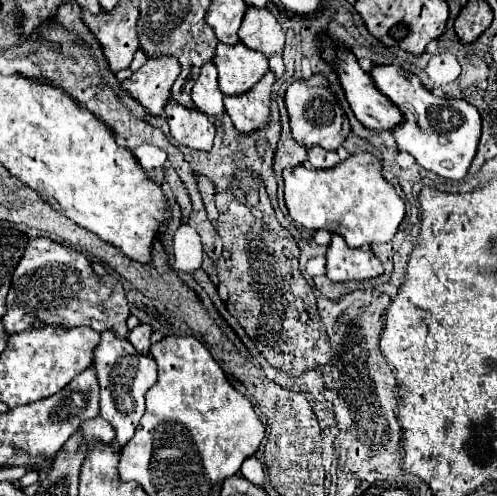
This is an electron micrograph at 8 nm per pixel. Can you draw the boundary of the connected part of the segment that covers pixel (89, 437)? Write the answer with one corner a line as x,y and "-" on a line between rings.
95,416
85,420
81,426
83,438
81,444
89,444
89,442
101,442
101,444
113,444
115,442
115,428
103,418
103,416

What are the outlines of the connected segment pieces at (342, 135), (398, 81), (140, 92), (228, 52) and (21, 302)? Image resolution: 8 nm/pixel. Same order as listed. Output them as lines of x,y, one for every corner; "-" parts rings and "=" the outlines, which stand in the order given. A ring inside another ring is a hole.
315,74
309,80
291,82
287,92
285,92
285,106
287,106
287,112
289,112
293,138
297,140
297,144
309,148
307,150
309,164
313,168
333,168
333,166
337,166
341,162
337,152
325,152
325,150
337,150
345,142
345,138
349,136
351,126
349,126
349,120
347,120
345,112
341,110
337,98
329,92
325,76
-
311,146
321,146
321,148
311,148
=
377,64
371,68
369,76
373,78
375,86
403,112
401,124
391,130
397,150
409,152
425,170
431,170
449,180
461,180
467,174
479,146
479,110
465,100
433,96
415,74
405,72
399,66
=
161,56
161,60
147,60
139,72
121,84
121,88
135,98
149,116
163,116
163,108
171,100
171,86
179,72
177,60
=
219,42
215,66
219,70
219,88
225,96
241,96
249,92
269,70
267,56
245,48
241,42
235,46
=
35,238
27,244
25,256
15,268
5,306
7,312
1,316
1,322
7,334
51,324
65,328
89,326
99,334
111,330
117,338
127,338
129,332
125,326
129,318
129,304
121,282
111,274
103,278
97,276
91,268
91,262
81,252
67,246
63,248
51,238
-
37,250
43,250
43,256
39,256

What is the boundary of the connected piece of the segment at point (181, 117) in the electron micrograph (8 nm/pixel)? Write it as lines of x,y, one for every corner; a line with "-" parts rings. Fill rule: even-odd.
169,102
165,114
171,128
171,136
177,142
199,152
209,152
213,148
215,126
203,112
189,112
189,108
181,108
181,104

